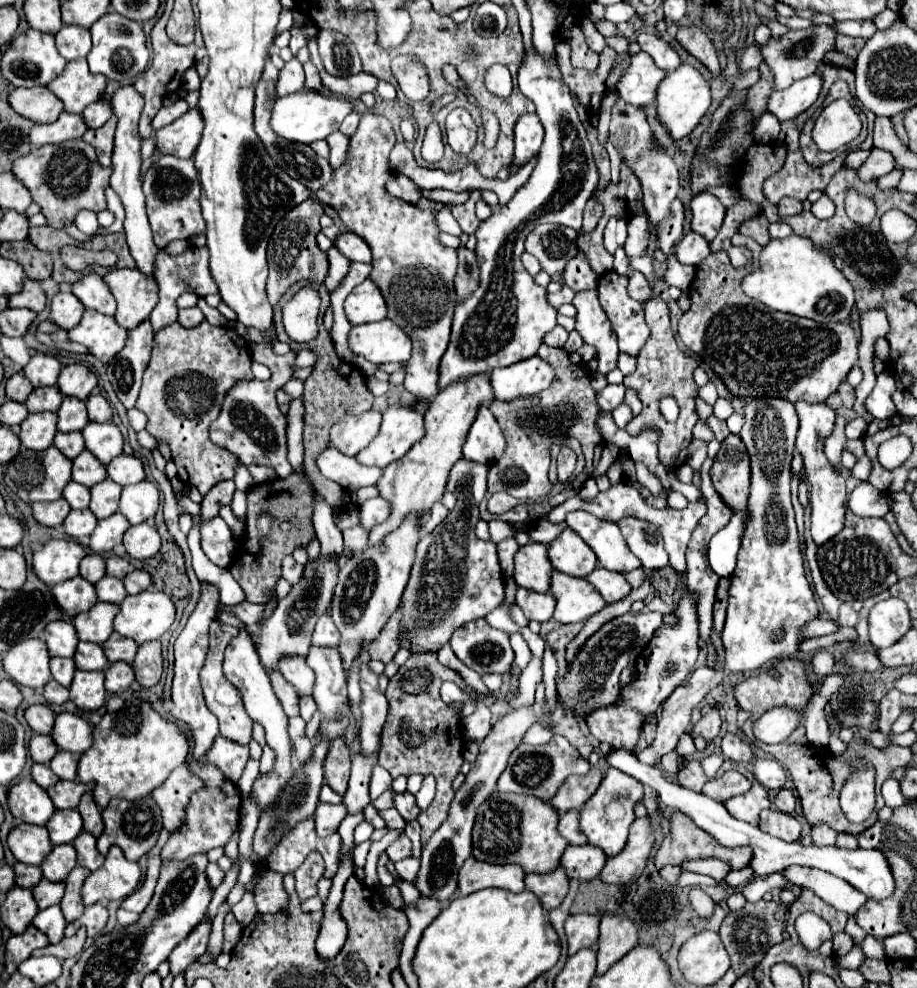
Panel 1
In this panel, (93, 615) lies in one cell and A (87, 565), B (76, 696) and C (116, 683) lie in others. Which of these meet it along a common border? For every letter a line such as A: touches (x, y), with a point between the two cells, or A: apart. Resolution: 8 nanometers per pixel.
A: apart
B: apart
C: apart

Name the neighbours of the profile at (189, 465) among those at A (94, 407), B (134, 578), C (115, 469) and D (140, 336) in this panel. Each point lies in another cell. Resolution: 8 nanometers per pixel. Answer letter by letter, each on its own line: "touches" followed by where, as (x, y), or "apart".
A: apart
B: apart
C: apart
D: touches (145, 369)

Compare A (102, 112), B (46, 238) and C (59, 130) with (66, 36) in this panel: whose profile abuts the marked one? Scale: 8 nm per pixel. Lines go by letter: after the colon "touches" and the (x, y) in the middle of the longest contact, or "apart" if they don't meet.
A: apart
B: apart
C: apart

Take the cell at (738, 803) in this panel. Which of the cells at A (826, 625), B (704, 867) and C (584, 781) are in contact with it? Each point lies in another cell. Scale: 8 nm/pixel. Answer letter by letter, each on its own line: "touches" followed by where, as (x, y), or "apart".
A: apart
B: apart
C: apart

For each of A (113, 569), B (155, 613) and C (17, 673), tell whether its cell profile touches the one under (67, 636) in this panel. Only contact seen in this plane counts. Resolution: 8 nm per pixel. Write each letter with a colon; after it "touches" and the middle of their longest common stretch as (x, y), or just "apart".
A: apart
B: apart
C: touches (46, 647)

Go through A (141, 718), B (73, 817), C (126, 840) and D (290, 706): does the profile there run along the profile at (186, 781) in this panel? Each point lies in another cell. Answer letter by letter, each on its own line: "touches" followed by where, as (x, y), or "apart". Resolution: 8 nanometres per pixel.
A: touches (167, 777)
B: apart
C: touches (159, 810)
D: apart

